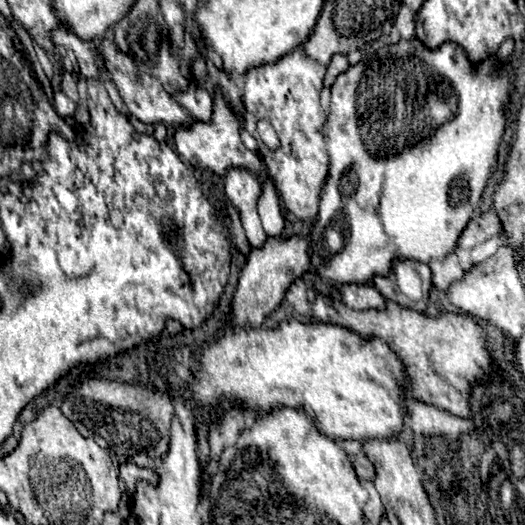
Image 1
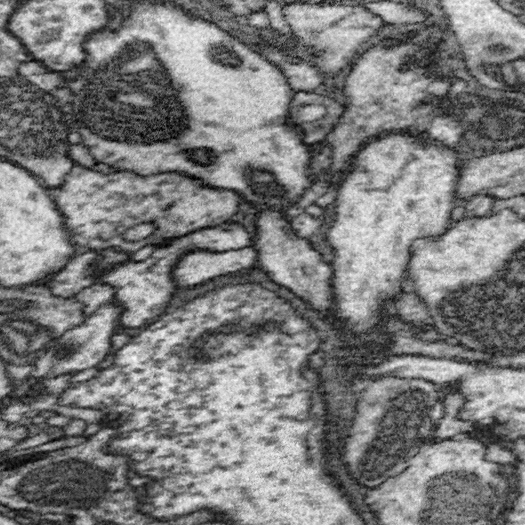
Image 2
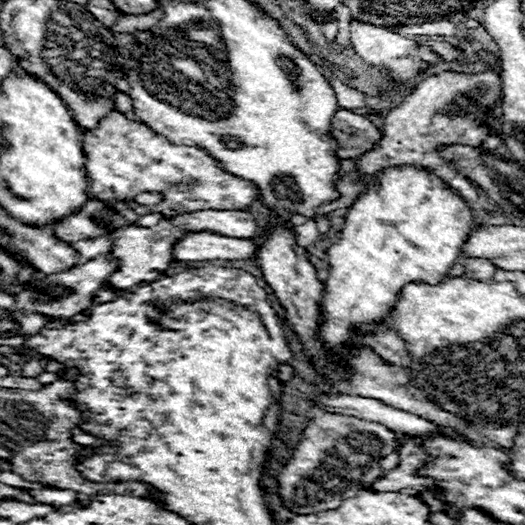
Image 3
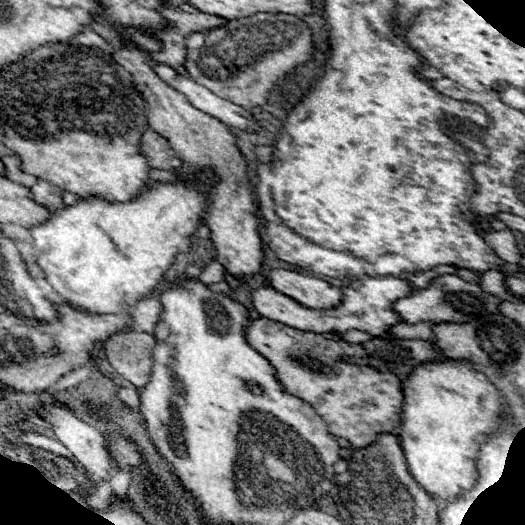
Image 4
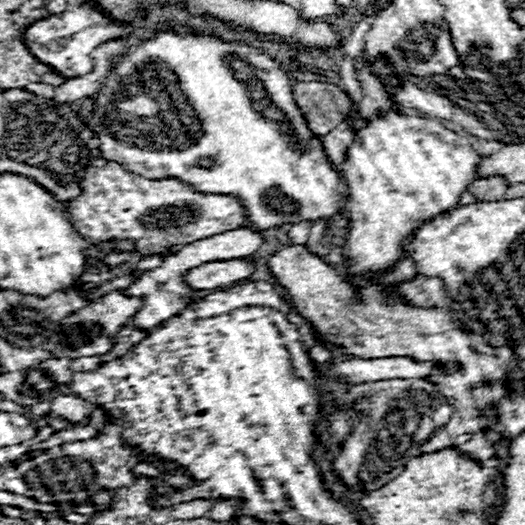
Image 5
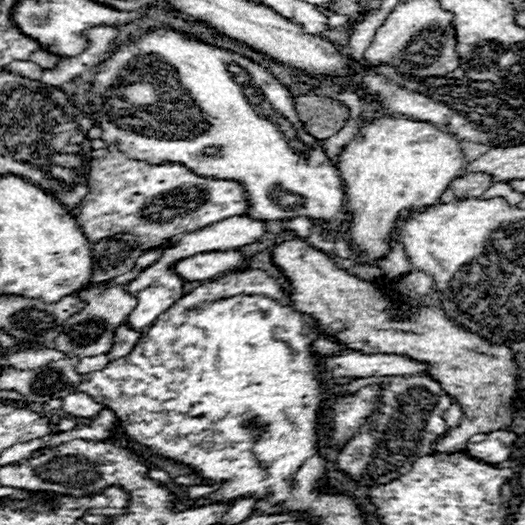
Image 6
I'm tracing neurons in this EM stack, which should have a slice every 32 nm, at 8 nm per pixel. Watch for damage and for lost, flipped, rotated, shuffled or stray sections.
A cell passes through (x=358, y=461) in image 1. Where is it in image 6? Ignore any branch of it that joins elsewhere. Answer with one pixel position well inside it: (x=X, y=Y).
(x=475, y=186)

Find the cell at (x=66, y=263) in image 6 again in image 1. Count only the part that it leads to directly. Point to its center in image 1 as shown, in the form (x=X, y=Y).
(x=251, y=27)

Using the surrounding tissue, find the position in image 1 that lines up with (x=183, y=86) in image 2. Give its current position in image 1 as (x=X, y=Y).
(x=419, y=156)

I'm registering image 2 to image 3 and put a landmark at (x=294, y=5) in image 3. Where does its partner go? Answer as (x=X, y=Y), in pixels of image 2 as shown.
(x=217, y=0)

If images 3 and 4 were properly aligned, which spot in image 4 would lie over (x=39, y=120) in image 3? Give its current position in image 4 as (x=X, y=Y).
(x=435, y=459)

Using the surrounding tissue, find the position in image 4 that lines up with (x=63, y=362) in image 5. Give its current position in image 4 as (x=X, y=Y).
(x=485, y=290)

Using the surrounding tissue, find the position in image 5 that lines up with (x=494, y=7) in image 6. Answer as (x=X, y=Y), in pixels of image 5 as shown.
(x=488, y=2)

